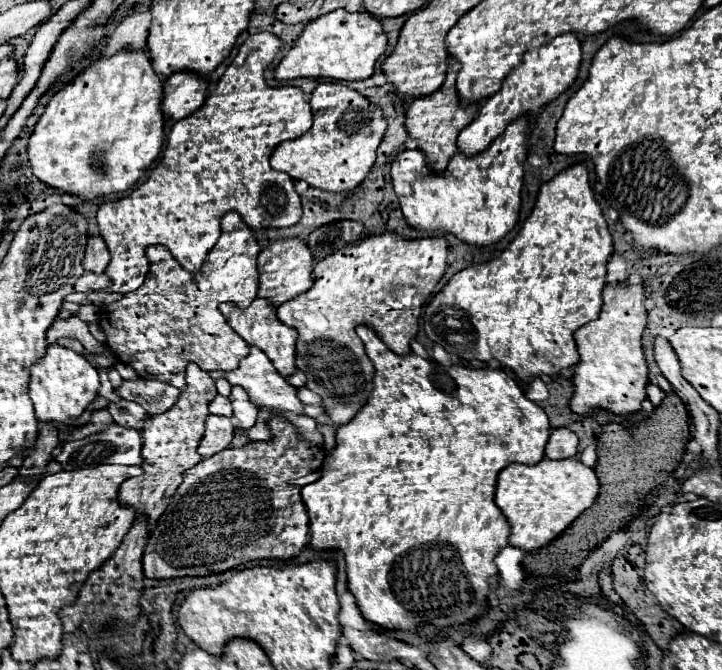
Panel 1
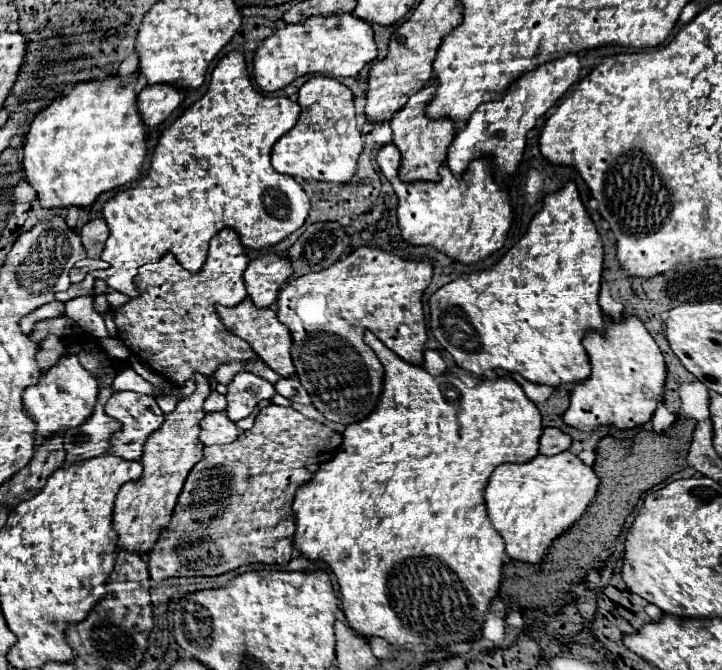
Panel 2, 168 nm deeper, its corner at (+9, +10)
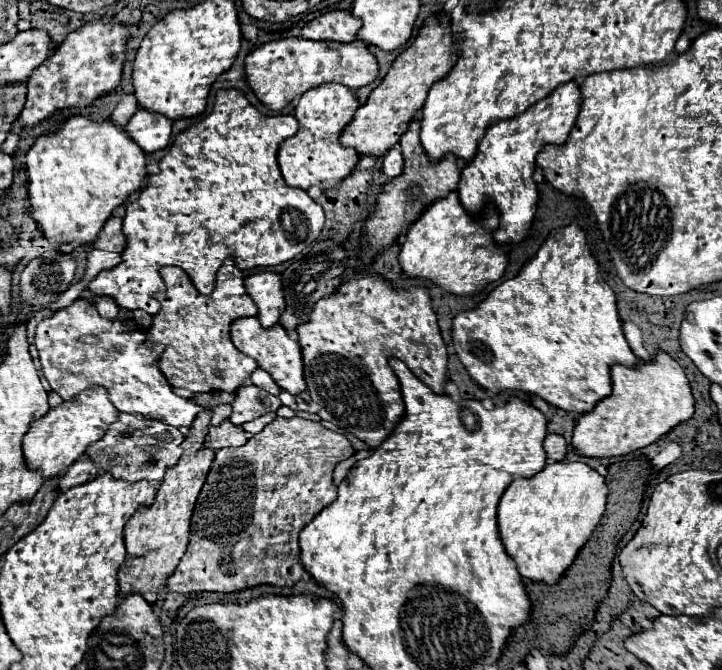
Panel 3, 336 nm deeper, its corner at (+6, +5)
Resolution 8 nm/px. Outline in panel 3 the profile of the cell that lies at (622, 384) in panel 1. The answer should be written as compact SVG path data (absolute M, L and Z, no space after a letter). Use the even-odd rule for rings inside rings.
M664 351L634 367L612 365L612 393L576 419L572 445L586 457L616 457L642 449L694 415L694 399L682 367Z

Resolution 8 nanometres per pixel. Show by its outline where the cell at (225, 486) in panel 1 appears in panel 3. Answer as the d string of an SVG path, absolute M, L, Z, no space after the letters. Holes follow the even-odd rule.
M276 417L258 435L254 435L246 445L234 449L218 449L206 483L200 489L198 501L194 505L190 521L190 543L180 559L176 571L168 577L166 587L174 593L192 591L240 591L252 585L294 585L304 567L300 563L298 531L320 511L336 499L336 485L332 483L334 465L342 459L354 455L350 441L320 423L306 421L300 417L284 419Z

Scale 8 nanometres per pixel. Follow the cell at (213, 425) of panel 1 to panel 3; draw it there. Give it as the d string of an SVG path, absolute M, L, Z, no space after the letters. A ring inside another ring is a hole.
M224 421L224 423L220 423L218 427L210 425L208 435L206 435L206 441L204 441L204 447L210 447L210 449L240 447L240 445L244 445L250 437L252 437L252 435L248 435L242 427L236 427L236 425L232 425L230 421Z

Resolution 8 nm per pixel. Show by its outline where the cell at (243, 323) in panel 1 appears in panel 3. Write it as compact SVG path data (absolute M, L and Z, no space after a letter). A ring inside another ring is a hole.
M240 317L240 319L232 321L230 335L232 335L232 343L244 355L256 359L258 367L268 371L272 375L272 379L278 383L278 387L290 391L292 395L298 395L298 391L306 389L304 375L302 375L304 367L302 367L300 345L296 343L296 339L292 335L288 335L288 331L282 325L272 325L270 329L266 329L260 325L260 321L256 317Z

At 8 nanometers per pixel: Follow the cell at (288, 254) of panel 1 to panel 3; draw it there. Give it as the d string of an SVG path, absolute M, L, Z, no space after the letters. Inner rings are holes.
M272 271L252 273L244 279L248 295L254 299L258 307L258 319L264 327L272 327L278 323L286 303L280 275Z

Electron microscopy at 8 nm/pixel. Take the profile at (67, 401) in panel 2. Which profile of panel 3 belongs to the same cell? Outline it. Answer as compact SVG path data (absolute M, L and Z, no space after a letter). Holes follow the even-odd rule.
M92 385L90 389L82 391L70 401L60 403L58 407L52 407L46 415L30 423L28 433L24 435L24 441L22 441L28 467L40 469L44 477L66 473L70 463L80 459L86 447L96 439L100 439L100 435L104 435L104 431L112 421L116 421L116 407L110 403L108 391L100 385Z

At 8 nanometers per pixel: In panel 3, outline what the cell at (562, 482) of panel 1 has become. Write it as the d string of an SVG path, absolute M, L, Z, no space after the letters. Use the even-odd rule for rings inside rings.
M558 461L546 465L534 477L514 479L498 503L498 529L508 555L516 561L518 573L532 581L556 583L562 577L562 573L572 565L576 553L598 525L606 509L606 495L608 487L604 483L604 477L584 463Z

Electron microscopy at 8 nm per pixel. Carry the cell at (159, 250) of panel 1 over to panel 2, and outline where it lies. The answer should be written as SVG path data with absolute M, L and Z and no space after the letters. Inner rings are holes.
M225 228L211 240L207 262L199 274L183 270L169 253L155 263L141 266L135 277L141 296L113 310L119 338L133 358L151 366L175 386L185 386L195 372L209 376L225 362L247 362L255 358L251 346L223 326L214 307L215 304L237 306L245 300L243 272L247 264L249 258L239 236Z

